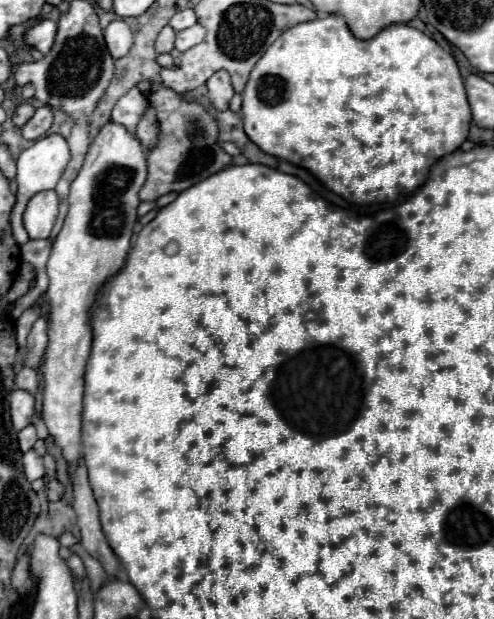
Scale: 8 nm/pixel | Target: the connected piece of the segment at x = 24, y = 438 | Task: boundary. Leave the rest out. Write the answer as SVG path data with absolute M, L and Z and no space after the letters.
M29 424L27 428L23 428L23 430L19 432L17 440L19 440L19 450L21 450L21 452L31 450L31 448L33 448L33 444L35 444L35 440L37 440L37 436L35 436L35 426L31 426L31 424Z

